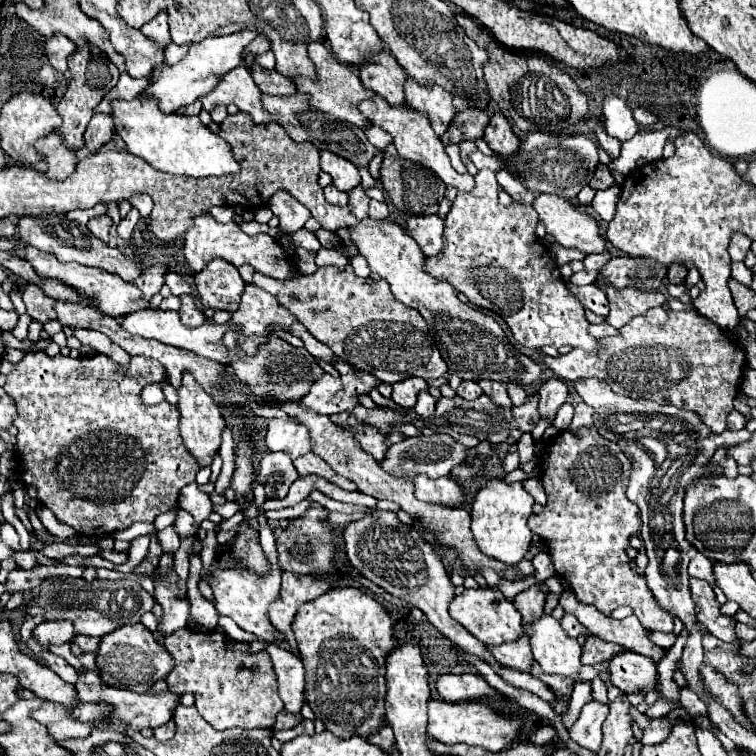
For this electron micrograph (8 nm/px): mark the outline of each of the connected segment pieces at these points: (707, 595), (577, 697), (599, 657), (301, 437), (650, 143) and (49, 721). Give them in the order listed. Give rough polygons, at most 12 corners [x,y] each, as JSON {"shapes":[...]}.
{"shapes":[[[690,578],[698,622],[724,642],[738,640],[734,618],[720,612],[714,590]],[[576,684],[570,708],[562,716],[566,728],[592,700],[590,684]],[[590,634],[582,664],[594,666],[622,652],[622,646]],[[268,420],[266,446],[298,458],[310,452],[308,430],[292,420]],[[667,127],[660,132],[638,132],[624,142],[612,172],[630,174],[638,158],[656,162],[668,140],[683,131]],[[44,702],[34,720],[54,740],[86,738],[94,728],[76,720],[72,708]]]}

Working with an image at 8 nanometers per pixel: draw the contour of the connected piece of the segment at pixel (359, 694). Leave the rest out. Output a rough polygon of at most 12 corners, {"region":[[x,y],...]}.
{"region":[[358,588],[300,606],[304,696],[346,740],[384,726],[392,620]]}

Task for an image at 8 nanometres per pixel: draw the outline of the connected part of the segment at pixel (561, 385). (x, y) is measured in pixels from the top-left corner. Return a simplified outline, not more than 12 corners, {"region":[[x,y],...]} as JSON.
{"region":[[560,378],[540,386],[540,416],[554,420],[568,398],[568,386]]}

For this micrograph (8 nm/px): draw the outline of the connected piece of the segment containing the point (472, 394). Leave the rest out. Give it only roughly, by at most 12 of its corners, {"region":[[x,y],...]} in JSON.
{"region":[[466,380],[458,386],[456,394],[464,400],[482,396],[476,382]]}

